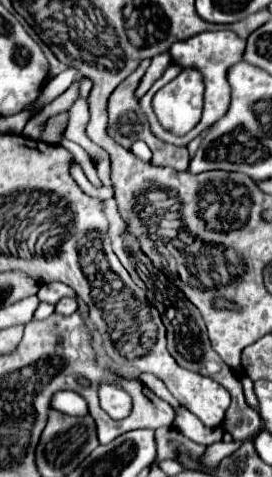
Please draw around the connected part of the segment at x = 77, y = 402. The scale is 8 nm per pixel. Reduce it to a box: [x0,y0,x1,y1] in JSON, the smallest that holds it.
[52,390,88,416]

